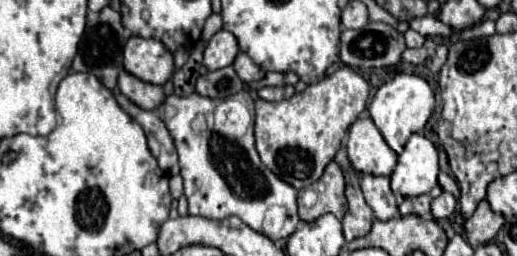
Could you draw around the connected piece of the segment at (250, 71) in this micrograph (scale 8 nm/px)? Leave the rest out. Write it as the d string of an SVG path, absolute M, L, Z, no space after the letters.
M240 52L236 56L234 70L236 70L236 74L240 76L242 82L256 82L256 80L264 78L264 70L260 66L256 66L254 60L248 54L244 54L244 52Z

